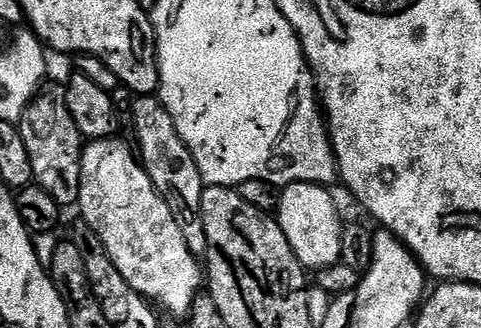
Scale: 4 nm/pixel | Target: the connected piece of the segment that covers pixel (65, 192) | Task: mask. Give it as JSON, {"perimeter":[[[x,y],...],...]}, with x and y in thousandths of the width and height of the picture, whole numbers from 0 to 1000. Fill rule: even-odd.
{"perimeter":[[[81,277],[62,308],[46,351],[42,387],[58,485],[67,491],[71,561],[108,591],[131,637],[143,640],[160,625],[166,604],[166,518],[170,515],[170,457],[175,418],[158,384],[150,348],[141,348],[137,296],[127,277]]]}

